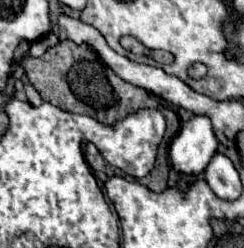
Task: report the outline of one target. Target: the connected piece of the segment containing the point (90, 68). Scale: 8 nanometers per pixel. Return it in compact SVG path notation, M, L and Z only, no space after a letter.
M59 41L57 45L47 49L45 55L41 55L41 57L27 57L23 61L23 67L25 67L29 83L41 93L43 101L53 103L59 109L69 111L69 113L89 115L89 117L93 117L97 121L103 121L103 123L115 123L115 121L119 121L119 119L123 119L129 113L139 111L139 109L157 109L157 111L161 111L167 117L167 133L165 133L165 139L163 139L163 143L159 147L157 163L153 167L153 171L149 173L149 189L161 193L161 189L167 187L167 173L169 173L167 153L169 153L169 143L177 135L177 131L181 127L181 121L179 121L177 113L173 109L169 109L167 105L163 105L163 101L157 95L153 95L153 93L149 93L145 89L139 89L139 87L119 79L109 69L109 65L105 65L101 61L97 51L93 51L85 43L77 45L73 41Z

